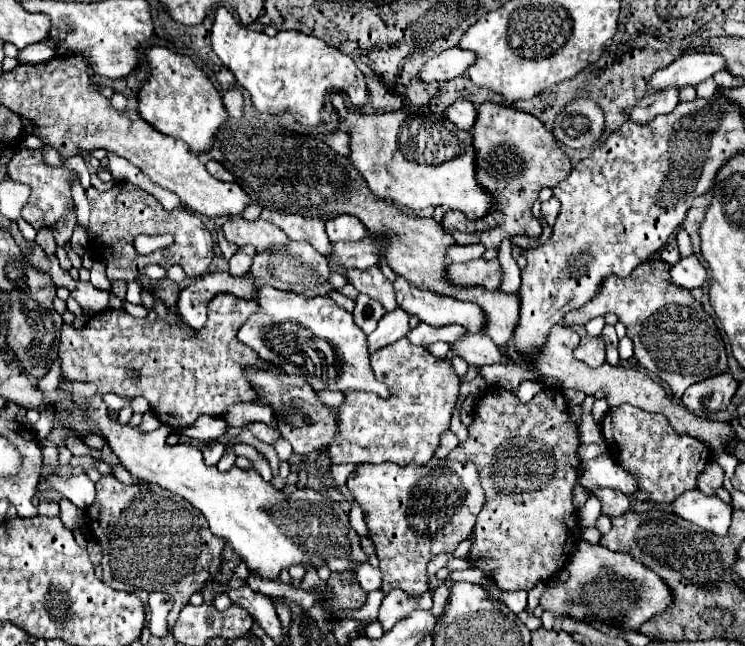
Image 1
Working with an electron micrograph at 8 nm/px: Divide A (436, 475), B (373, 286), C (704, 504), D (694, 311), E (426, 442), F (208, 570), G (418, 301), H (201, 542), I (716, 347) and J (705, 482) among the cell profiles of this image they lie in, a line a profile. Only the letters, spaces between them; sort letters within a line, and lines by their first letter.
A
B
C
D I
E
F H
G
J

